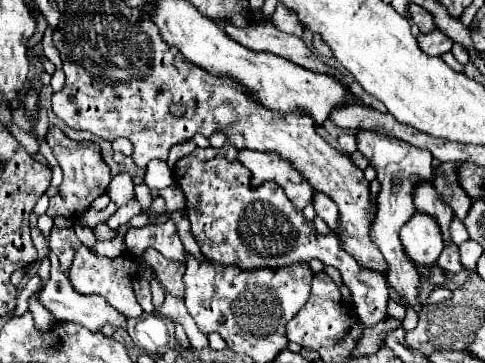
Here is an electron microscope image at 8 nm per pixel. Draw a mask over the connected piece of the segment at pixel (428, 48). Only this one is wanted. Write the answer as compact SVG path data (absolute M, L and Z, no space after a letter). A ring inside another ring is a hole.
M439 29L431 33L419 33L417 41L419 41L421 51L427 55L443 55L451 51L451 45L453 45L453 41L447 35L443 35Z

